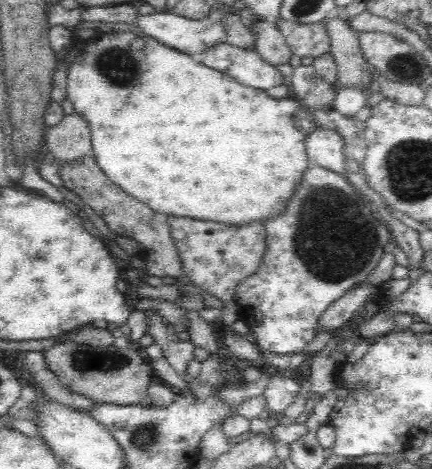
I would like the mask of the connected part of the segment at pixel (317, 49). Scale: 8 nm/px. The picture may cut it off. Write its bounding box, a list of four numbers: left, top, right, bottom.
[276,19,331,59]

